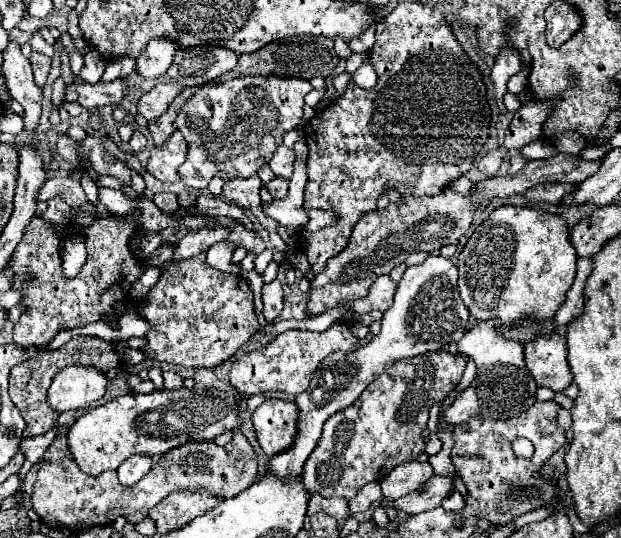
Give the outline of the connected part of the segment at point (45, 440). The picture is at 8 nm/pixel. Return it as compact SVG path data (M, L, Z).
M54 427L54 429L50 429L48 433L44 433L44 435L38 435L38 437L26 437L26 439L22 439L22 445L20 445L20 451L26 455L26 461L24 461L24 465L22 465L22 469L20 469L20 473L18 473L18 479L20 479L20 483L26 479L26 473L30 471L30 467L46 453L46 449L50 447L50 443L54 441L54 437L58 435L58 427Z

